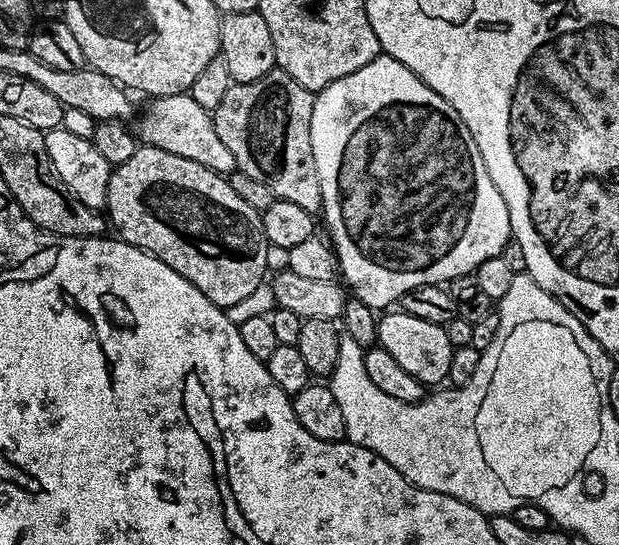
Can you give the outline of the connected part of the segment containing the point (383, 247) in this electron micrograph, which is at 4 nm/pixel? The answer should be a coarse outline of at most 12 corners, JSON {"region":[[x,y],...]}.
{"region":[[394,57],[314,96],[321,213],[374,311],[511,240],[467,123]]}

